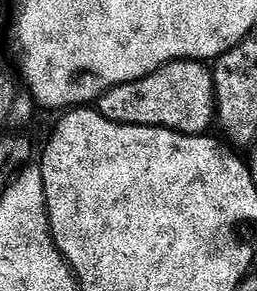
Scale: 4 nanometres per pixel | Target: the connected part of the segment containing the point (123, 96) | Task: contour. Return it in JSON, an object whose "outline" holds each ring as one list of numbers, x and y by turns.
{"outline":[[198,60,169,62,146,78,113,86,98,99,96,109,119,126,155,126,178,134,202,136,216,122,214,76,211,67]]}

